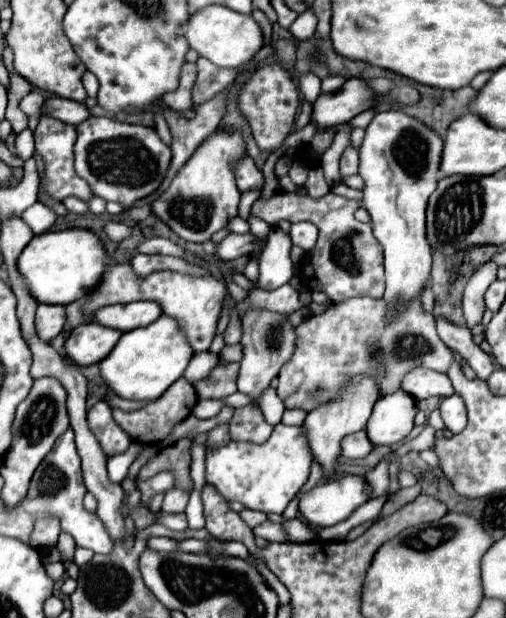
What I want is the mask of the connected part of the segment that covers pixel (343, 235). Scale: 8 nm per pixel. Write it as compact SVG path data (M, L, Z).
M276 192L270 198L258 198L252 204L252 216L262 218L270 226L278 226L280 220L288 220L290 224L298 220L312 222L318 230L318 244L312 252L306 254L306 264L302 268L304 288L320 290L332 302L344 302L354 296L384 296L384 258L382 246L374 238L370 224L362 224L354 218L354 212L360 208L360 202L342 198L338 194L328 192L322 198L310 198L308 194L294 192Z

